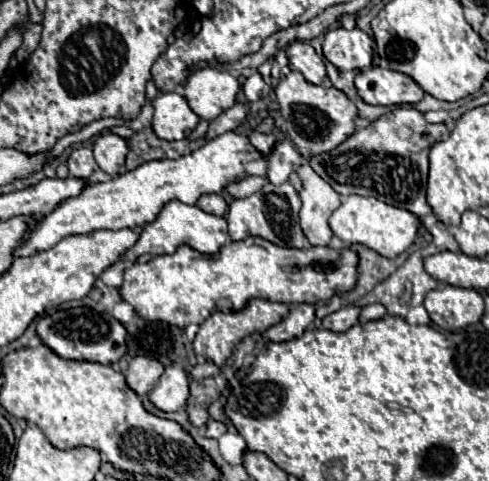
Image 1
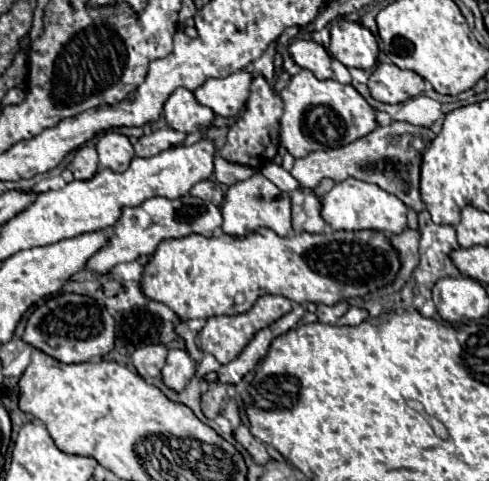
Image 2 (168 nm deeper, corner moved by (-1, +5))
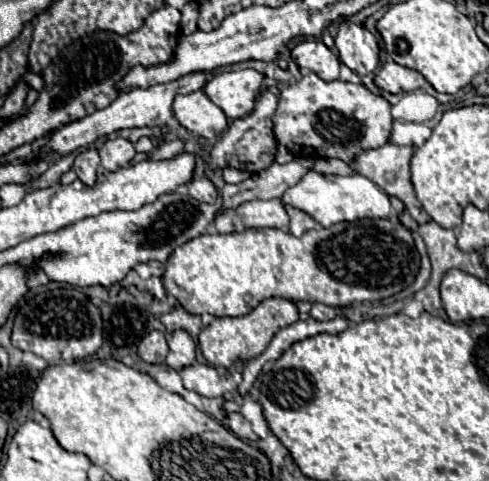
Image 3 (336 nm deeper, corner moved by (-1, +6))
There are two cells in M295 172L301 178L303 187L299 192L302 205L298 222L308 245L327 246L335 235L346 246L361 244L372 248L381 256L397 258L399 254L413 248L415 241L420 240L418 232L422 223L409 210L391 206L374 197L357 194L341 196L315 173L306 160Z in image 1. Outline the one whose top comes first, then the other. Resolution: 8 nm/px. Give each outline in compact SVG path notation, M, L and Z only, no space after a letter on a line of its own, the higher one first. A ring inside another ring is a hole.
M306 160L295 172L303 187L299 192L302 205L298 215L302 234L308 245L327 246L334 235L328 223L330 214L340 206L342 196L319 177Z
M357 194L342 196L340 206L330 214L328 223L330 230L337 238L340 238L344 245L354 246L361 244L362 246L368 246L387 258L397 258L399 254L413 248L414 242L420 240L418 232L420 225L422 225L420 219L409 210L391 206L386 202L381 202L381 199L378 198Z

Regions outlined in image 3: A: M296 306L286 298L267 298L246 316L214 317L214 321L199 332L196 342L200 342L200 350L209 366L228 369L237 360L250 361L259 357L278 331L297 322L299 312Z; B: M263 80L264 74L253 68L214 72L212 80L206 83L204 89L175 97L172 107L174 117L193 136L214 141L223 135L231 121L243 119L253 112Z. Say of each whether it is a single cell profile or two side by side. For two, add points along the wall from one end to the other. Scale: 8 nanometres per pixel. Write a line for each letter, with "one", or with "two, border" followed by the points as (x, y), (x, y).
A: one
B: two, border (203, 89), (217, 105), (230, 121)

